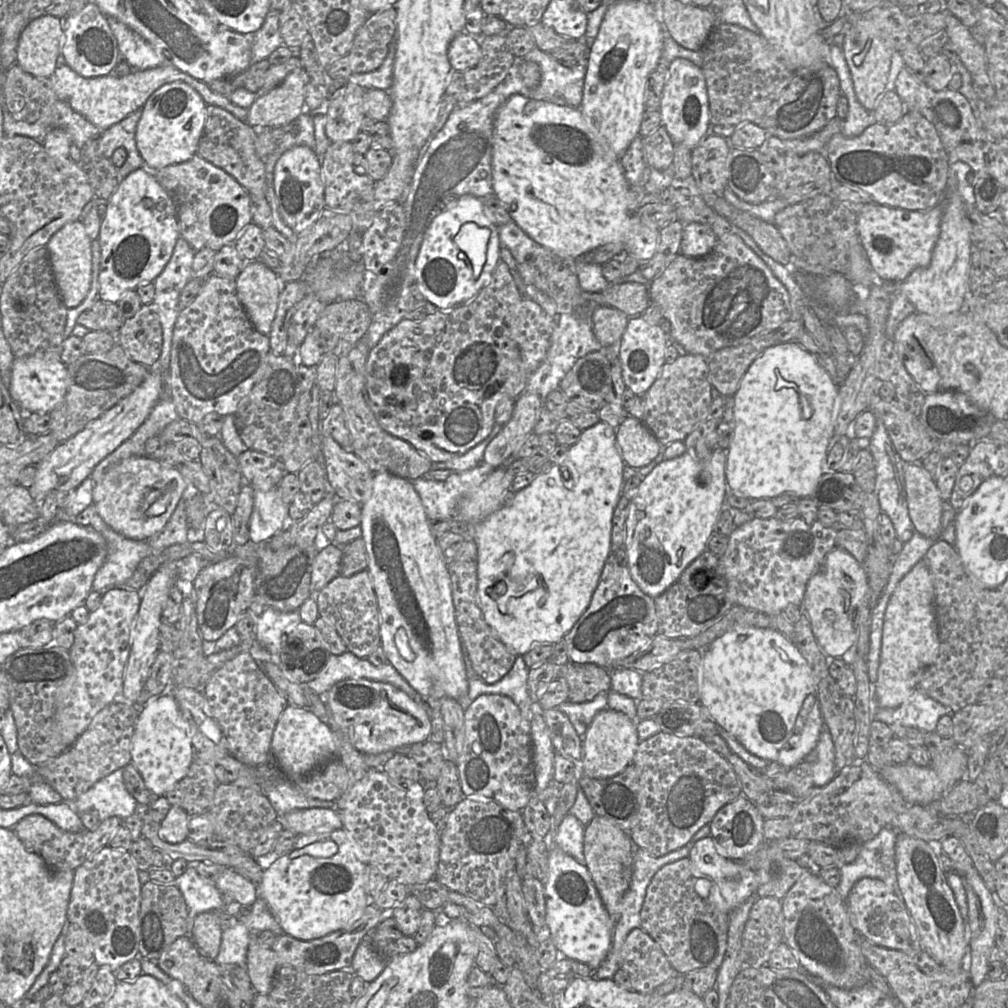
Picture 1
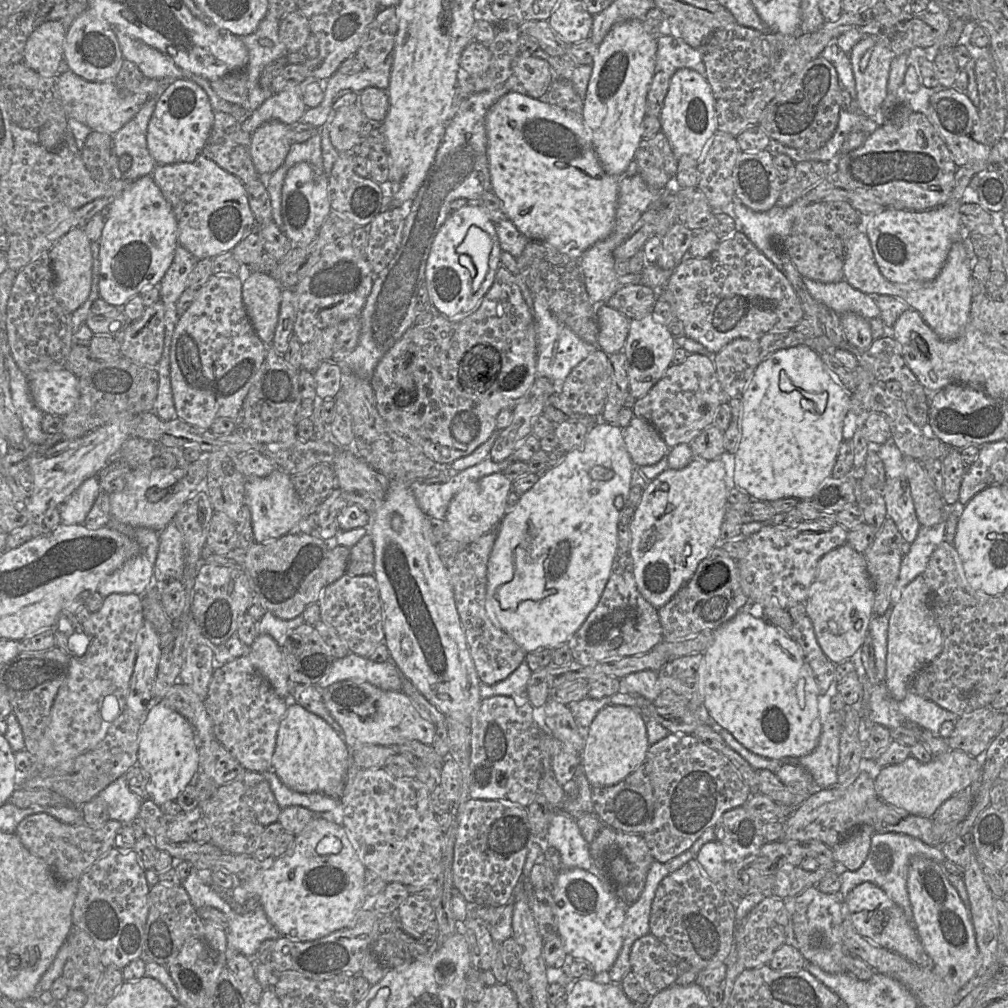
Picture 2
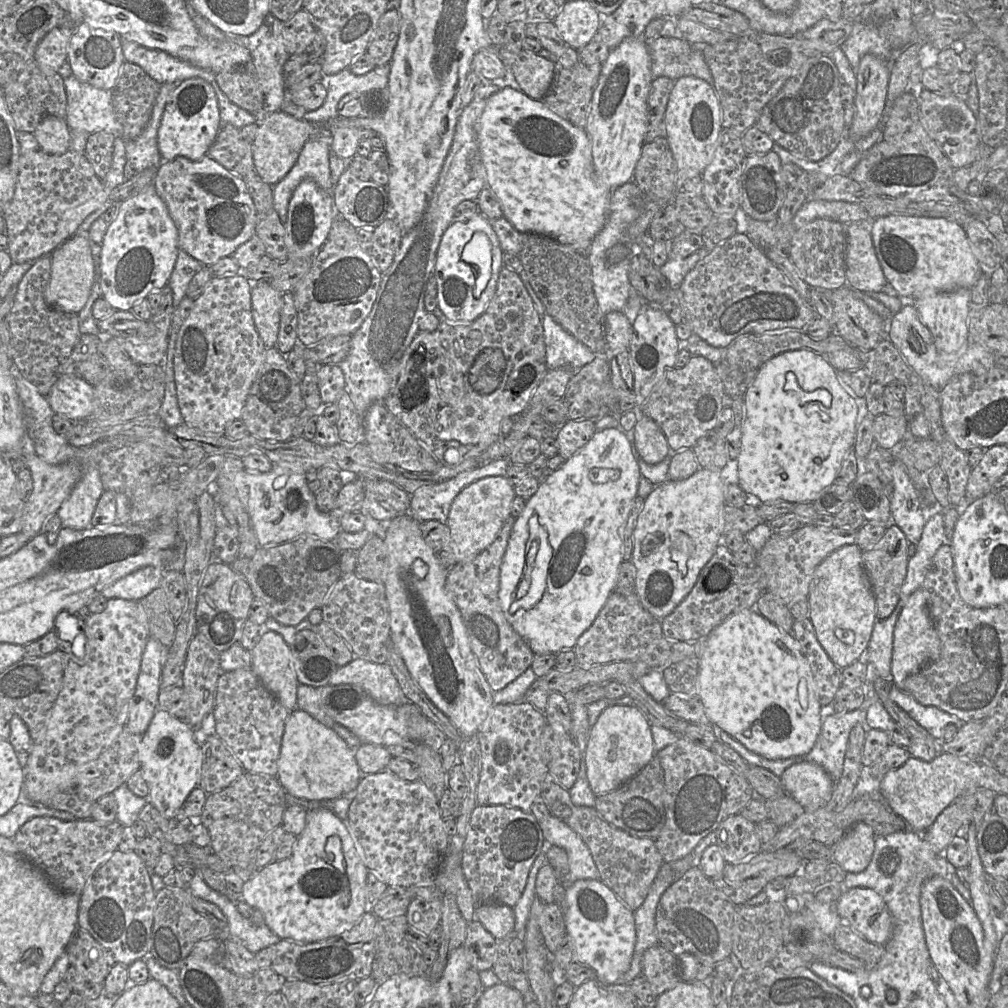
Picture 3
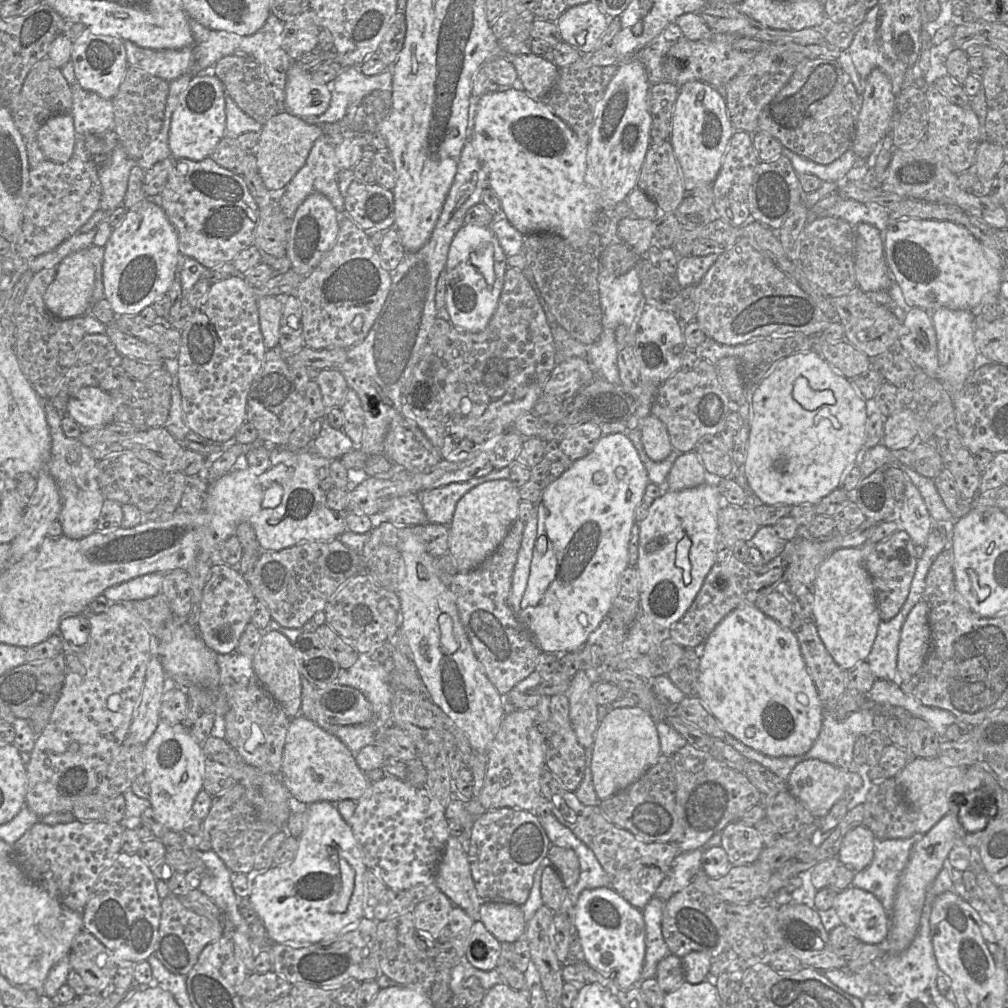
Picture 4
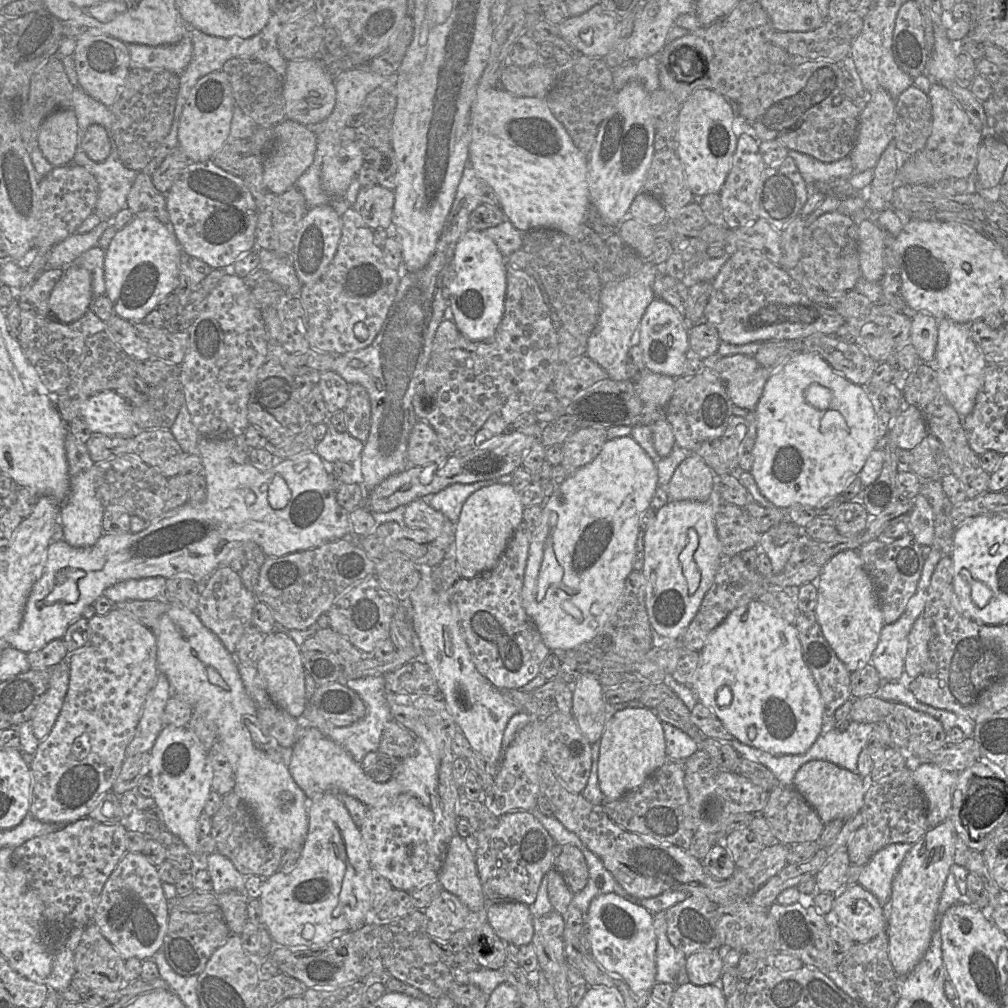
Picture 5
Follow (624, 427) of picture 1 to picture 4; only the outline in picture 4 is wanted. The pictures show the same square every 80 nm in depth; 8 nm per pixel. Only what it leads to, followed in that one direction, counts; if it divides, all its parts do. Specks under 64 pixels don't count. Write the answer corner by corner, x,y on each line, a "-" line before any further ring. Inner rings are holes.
653,415
639,421
641,438
645,453
655,462
665,460
672,450
669,433
664,423

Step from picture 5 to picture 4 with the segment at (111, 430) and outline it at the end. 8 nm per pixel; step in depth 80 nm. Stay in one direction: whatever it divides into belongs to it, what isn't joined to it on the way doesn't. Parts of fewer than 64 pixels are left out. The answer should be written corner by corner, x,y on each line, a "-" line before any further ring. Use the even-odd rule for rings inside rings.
84,387
67,404
67,416
84,429
101,427
113,422
115,406
111,396
99,387

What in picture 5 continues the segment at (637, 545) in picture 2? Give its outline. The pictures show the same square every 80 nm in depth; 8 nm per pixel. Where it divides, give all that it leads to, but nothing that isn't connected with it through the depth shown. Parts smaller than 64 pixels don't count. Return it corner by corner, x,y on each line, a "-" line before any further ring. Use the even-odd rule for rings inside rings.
718,494
708,501
669,501
656,511
654,522
644,532
644,564
641,573
645,584
646,610
657,637
679,640
713,583
722,556
715,525
715,514
722,502

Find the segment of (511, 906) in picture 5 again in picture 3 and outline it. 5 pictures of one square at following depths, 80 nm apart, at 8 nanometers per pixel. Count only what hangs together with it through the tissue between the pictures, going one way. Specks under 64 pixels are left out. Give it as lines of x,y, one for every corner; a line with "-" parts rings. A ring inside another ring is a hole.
482,903
476,906
475,918
497,940
504,940
515,927
513,908
500,903

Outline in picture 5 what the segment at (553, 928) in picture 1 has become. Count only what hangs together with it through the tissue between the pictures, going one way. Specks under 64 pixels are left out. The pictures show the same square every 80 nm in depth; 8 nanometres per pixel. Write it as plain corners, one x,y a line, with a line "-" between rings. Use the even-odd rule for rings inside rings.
607,893
592,900
584,914
584,923
589,928
591,952
604,969
619,974
633,994
650,993
657,982
653,914
617,894

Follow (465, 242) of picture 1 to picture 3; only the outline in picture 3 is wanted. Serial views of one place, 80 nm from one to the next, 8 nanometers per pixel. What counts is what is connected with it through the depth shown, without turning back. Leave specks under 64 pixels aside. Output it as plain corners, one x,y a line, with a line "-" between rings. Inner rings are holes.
482,232
474,233
471,240
464,246
461,254
462,260
477,271
474,288
475,297
480,297
491,278
492,256
491,242

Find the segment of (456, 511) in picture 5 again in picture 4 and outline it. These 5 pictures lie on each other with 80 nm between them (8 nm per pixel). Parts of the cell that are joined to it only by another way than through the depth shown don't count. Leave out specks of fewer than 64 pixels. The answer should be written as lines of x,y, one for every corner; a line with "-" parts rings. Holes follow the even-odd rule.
510,467
494,470
489,474
465,482
451,483
417,494
427,521
450,526
457,502
472,488
491,480
509,479

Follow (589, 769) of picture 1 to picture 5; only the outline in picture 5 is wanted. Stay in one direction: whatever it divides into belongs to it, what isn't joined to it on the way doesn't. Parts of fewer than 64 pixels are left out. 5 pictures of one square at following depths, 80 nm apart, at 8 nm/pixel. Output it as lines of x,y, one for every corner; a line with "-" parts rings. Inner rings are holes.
626,708
607,721
599,740
598,782
605,801
613,801
638,788
667,758
662,722
654,710

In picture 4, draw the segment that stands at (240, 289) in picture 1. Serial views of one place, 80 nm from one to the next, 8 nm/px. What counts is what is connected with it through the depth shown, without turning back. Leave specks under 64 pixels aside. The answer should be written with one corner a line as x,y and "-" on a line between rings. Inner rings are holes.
275,296
257,299
260,329
267,349
279,350
279,331
283,311
283,301

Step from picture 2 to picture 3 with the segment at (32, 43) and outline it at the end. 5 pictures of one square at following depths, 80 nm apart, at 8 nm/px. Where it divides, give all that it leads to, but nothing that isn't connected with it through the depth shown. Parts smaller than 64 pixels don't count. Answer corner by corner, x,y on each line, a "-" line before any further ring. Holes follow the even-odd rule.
60,27
52,29
39,43
34,61
43,70
58,72
65,61
68,61
68,47
71,33

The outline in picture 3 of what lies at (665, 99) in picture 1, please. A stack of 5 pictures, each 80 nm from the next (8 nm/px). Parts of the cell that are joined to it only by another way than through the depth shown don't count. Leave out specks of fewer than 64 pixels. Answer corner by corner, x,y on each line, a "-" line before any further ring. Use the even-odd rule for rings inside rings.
683,76
674,81
665,111
664,127
665,138
676,162
677,188
680,190
686,180
701,176
710,164
723,130
721,107
714,87
693,76

